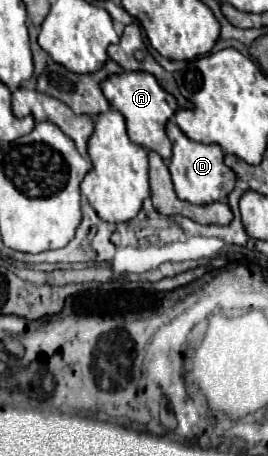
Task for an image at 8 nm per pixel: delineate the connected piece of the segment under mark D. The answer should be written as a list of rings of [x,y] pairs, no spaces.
[[[174,121],[166,123],[166,135],[172,141],[172,159],[170,159],[170,175],[176,189],[176,195],[194,205],[208,205],[216,201],[226,201],[232,189],[236,187],[236,175],[224,165],[224,153],[218,145],[202,145],[188,139]]]

